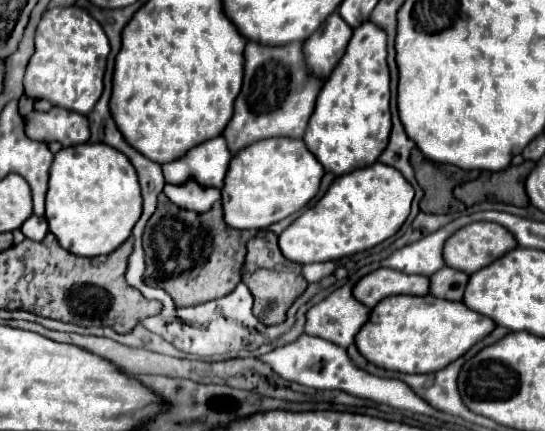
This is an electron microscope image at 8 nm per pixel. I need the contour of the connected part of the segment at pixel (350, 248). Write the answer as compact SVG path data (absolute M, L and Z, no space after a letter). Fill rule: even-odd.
M375 162L335 178L323 198L279 234L279 248L285 258L299 264L339 260L357 254L393 236L409 216L411 200L413 186L401 172Z

